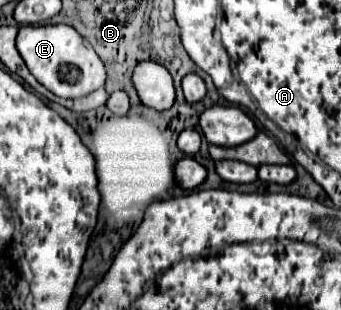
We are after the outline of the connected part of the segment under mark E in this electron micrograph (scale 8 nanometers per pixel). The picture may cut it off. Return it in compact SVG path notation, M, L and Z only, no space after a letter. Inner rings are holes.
M69 24L21 26L17 36L17 50L23 56L31 74L59 98L81 98L99 90L105 84L107 72L101 58Z

